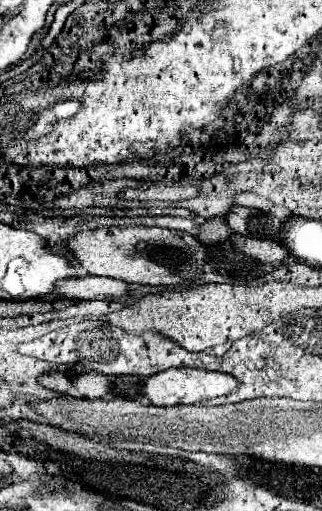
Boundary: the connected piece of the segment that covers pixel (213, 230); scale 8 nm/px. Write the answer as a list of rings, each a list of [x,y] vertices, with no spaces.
[[[211,218],[211,220],[205,220],[201,222],[199,226],[199,240],[203,244],[217,244],[221,242],[223,238],[229,238],[233,234],[233,230],[227,226],[225,218]]]

